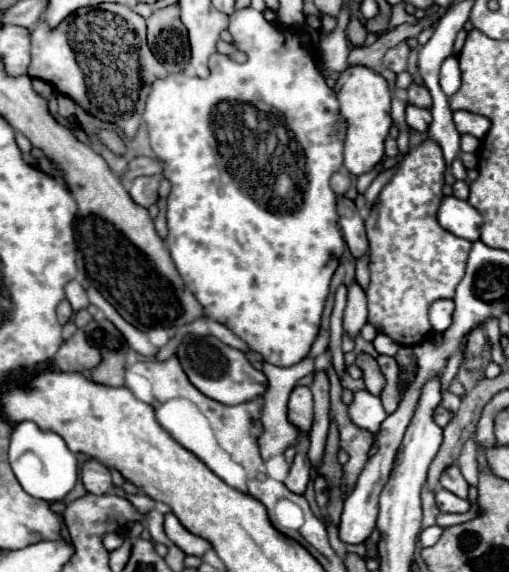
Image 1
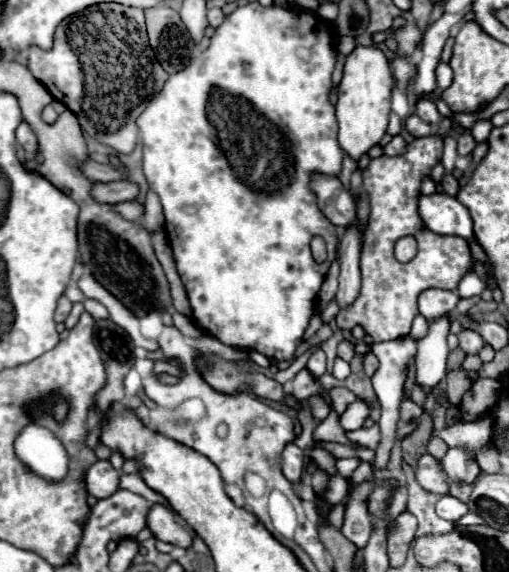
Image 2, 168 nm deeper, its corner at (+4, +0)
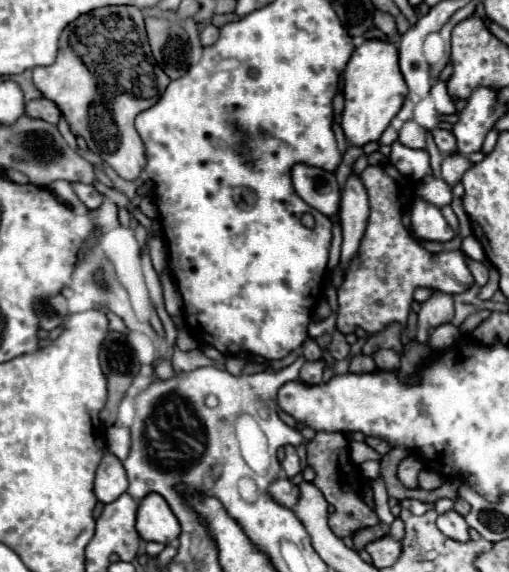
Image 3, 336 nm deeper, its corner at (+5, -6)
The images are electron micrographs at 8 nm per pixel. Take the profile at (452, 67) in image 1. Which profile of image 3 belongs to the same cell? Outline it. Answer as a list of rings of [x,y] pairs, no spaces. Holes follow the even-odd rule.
[[[438,81],[432,89],[430,89],[430,95],[436,103],[436,111],[442,113],[442,115],[450,115],[450,113],[456,113],[456,107],[454,107],[454,101],[450,99],[448,91],[446,91],[446,83],[444,81]]]

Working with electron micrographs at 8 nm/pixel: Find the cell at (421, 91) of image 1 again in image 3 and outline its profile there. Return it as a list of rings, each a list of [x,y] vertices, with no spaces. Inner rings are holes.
[[[432,129],[432,135],[434,135],[434,141],[440,149],[442,155],[452,155],[456,153],[456,139],[450,131],[444,131],[444,129]]]

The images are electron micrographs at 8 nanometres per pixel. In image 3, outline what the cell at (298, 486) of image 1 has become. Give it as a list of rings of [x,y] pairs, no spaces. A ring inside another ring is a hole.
[[[286,445],[284,451],[286,451],[286,455],[284,455],[284,461],[282,461],[282,469],[284,469],[284,473],[286,473],[288,479],[294,479],[302,471],[296,447],[294,445]]]

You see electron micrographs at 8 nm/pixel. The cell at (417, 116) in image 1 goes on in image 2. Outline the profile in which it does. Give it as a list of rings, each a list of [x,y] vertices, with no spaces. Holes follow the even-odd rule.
[[[409,115],[405,119],[405,129],[413,135],[413,137],[425,137],[425,135],[431,135],[431,127],[429,123],[425,123],[421,117],[417,115]]]

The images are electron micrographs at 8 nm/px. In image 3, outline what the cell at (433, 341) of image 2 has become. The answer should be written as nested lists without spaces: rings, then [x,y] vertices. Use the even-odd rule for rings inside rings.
[[[434,291],[430,295],[430,299],[420,305],[420,313],[418,313],[418,335],[416,335],[416,339],[420,343],[426,343],[428,341],[428,335],[432,333],[432,329],[438,327],[438,325],[442,325],[442,323],[452,321],[452,317],[454,317],[452,295]]]

